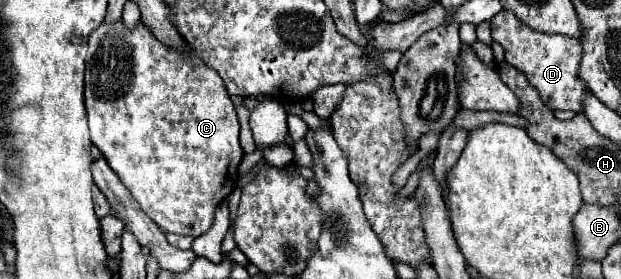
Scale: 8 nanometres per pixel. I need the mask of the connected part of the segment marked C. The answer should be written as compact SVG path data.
M118 21L118 23L102 23L98 29L94 29L90 33L90 39L88 39L86 93L84 95L86 95L90 139L102 151L102 155L106 157L106 161L110 163L110 167L114 169L114 173L130 189L132 197L140 203L140 209L166 233L178 233L178 235L190 235L190 237L198 237L198 235L206 233L210 229L210 225L214 223L214 211L216 211L216 207L234 191L234 187L238 183L238 165L240 165L240 161L244 157L244 151L242 151L242 147L238 143L238 133L240 133L238 117L236 117L234 105L230 101L230 95L226 93L224 83L218 77L218 73L210 71L210 67L206 67L206 63L194 53L194 49L190 49L188 53L182 55L182 53L178 53L178 51L162 45L148 31L148 27L144 27L144 23L138 23L132 29L124 27L122 21Z

